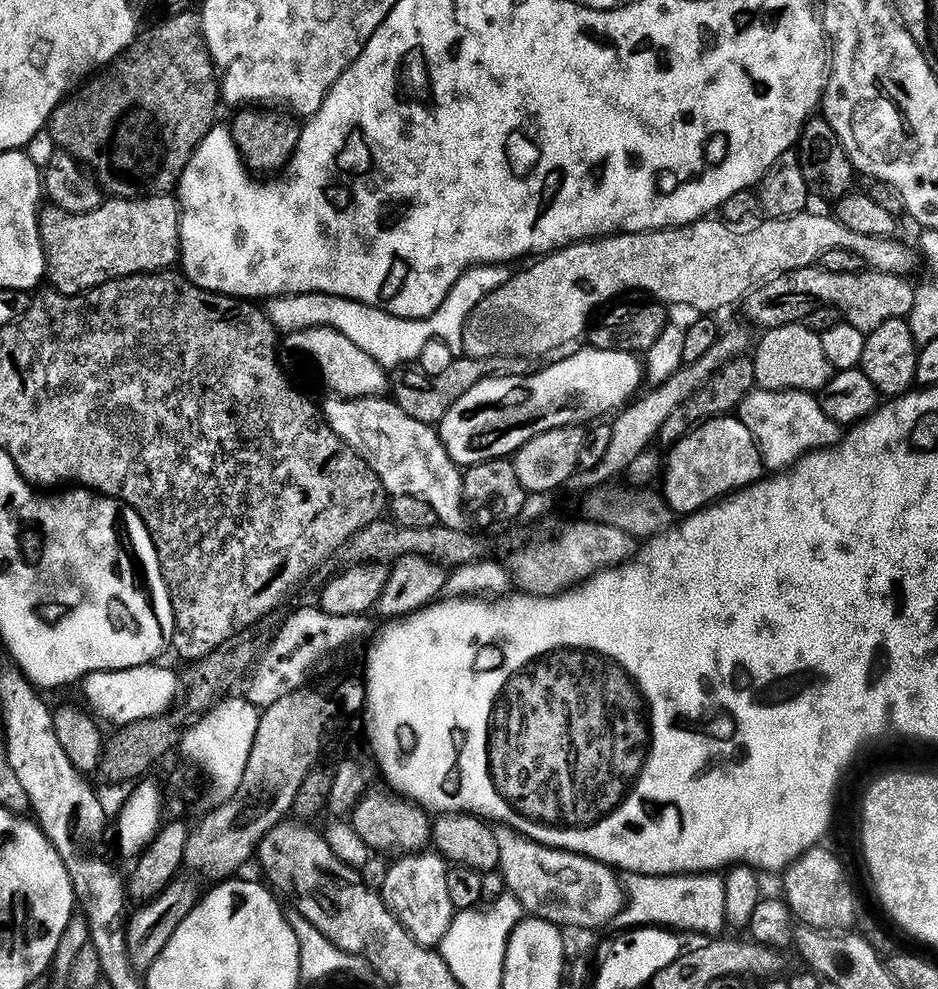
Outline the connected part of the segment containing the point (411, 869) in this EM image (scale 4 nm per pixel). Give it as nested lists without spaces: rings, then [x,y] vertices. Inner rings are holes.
[[[413,854],[397,859],[389,867],[382,895],[384,904],[405,930],[424,948],[435,949],[450,930],[454,910],[446,891],[449,865],[439,854]]]

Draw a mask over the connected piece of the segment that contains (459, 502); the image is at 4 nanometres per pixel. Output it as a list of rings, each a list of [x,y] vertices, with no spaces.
[[[367,396],[365,400],[328,399],[332,400],[322,404],[324,419],[328,421],[334,434],[338,434],[338,438],[345,440],[368,463],[370,470],[374,470],[374,474],[378,474],[384,491],[388,493],[389,497],[422,498],[426,502],[430,502],[437,521],[443,527],[458,532],[465,531],[464,472],[451,460],[450,454],[446,454],[444,443],[440,441],[440,433],[433,425],[418,422],[418,418],[410,418],[410,414],[406,414],[406,410],[402,410],[391,398]]]

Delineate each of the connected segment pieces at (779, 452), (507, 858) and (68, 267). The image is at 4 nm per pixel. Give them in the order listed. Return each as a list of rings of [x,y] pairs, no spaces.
[[[753,390],[740,401],[738,419],[754,436],[764,467],[772,474],[791,467],[801,456],[831,446],[838,440],[838,426],[822,414],[819,399],[810,392]]]
[[[501,827],[496,833],[498,838],[498,854],[500,855],[499,875],[504,875],[504,884],[511,896],[516,898],[529,917],[545,920],[557,928],[586,927],[600,930],[603,924],[611,925],[624,910],[626,889],[621,877],[607,864],[599,864],[588,856],[580,856],[577,852],[563,852],[557,848],[547,848],[535,844],[525,836],[520,836],[511,828]]]
[[[172,194],[166,196],[142,196],[138,200],[108,198],[105,199],[98,210],[94,210],[90,214],[70,214],[61,208],[48,206],[40,214],[40,241],[44,247],[44,257],[48,263],[46,276],[50,284],[52,280],[51,287],[64,296],[79,296],[82,292],[89,292],[91,288],[97,288],[106,282],[117,280],[123,276],[137,276],[143,272],[163,272],[171,269],[180,259],[180,202]]]

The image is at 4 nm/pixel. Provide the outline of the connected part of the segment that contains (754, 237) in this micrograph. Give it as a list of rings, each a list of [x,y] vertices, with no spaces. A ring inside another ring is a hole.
[[[815,211],[800,212],[797,216],[790,218],[782,218],[781,220],[769,220],[767,218],[760,221],[760,225],[752,232],[737,232],[728,227],[727,224],[716,218],[705,218],[696,221],[695,224],[686,224],[682,228],[669,228],[659,232],[634,232],[631,234],[617,234],[607,238],[597,238],[579,244],[571,244],[569,248],[561,248],[558,252],[545,255],[543,258],[537,259],[529,266],[525,272],[520,272],[517,276],[509,275],[504,283],[497,286],[492,293],[482,298],[482,302],[478,302],[478,306],[474,306],[474,310],[468,316],[468,321],[464,324],[464,351],[463,355],[470,358],[494,358],[495,356],[526,356],[529,358],[537,358],[536,356],[548,356],[555,348],[564,348],[567,344],[572,344],[576,339],[585,335],[590,317],[601,306],[607,305],[609,302],[615,301],[623,292],[632,292],[637,288],[640,292],[649,292],[649,297],[655,298],[657,301],[663,302],[665,305],[673,306],[672,304],[685,304],[688,308],[693,308],[696,314],[716,314],[719,308],[728,308],[731,304],[739,305],[741,301],[747,297],[748,293],[753,288],[761,285],[766,280],[771,280],[774,276],[784,276],[788,272],[794,270],[802,270],[803,268],[811,268],[820,259],[820,255],[826,251],[838,250],[845,248],[847,251],[854,251],[862,258],[865,265],[869,269],[877,272],[885,272],[886,274],[894,274],[895,276],[911,277],[911,272],[916,268],[916,256],[918,252],[915,247],[907,248],[900,241],[900,238],[889,238],[886,236],[867,236],[866,234],[854,234],[854,230],[846,230],[846,226],[842,226],[842,222],[838,222],[831,215],[815,216]]]

